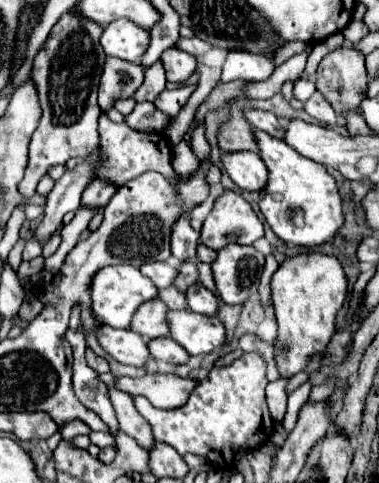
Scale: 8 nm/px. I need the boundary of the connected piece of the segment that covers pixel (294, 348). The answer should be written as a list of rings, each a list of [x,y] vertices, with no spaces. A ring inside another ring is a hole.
[[[298,254],[288,258],[272,276],[272,308],[278,324],[274,360],[282,378],[302,372],[314,354],[328,348],[336,332],[336,314],[348,296],[348,280],[334,256]]]

